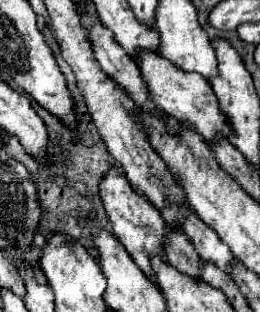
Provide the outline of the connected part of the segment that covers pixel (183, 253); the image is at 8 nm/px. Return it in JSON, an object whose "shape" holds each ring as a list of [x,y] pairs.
{"shape":[[[170,231],[170,235],[166,235],[166,253],[168,255],[168,263],[174,269],[180,269],[180,273],[188,273],[194,275],[196,281],[202,281],[200,277],[200,255],[196,253],[196,249],[192,247],[192,241],[188,239],[188,235],[184,235],[182,231]]]}

